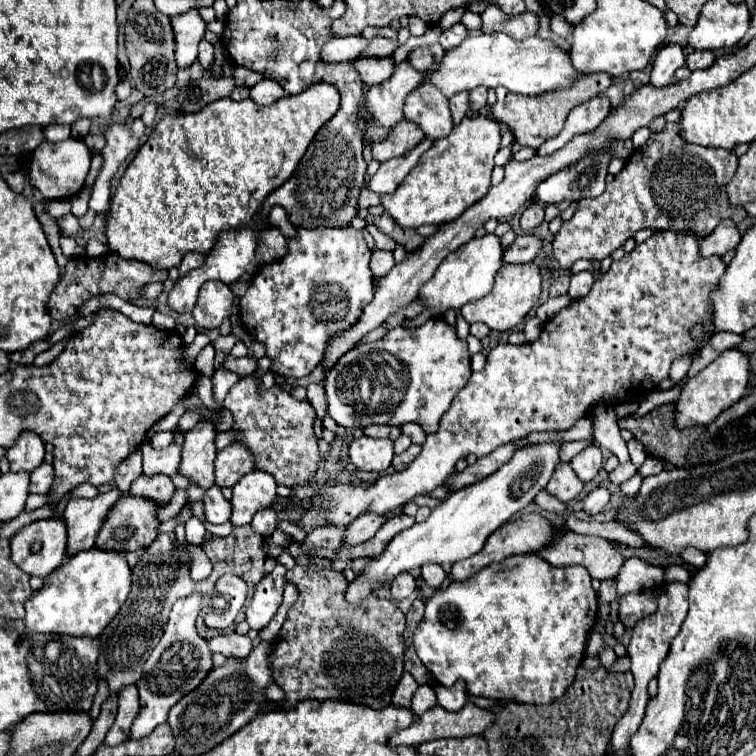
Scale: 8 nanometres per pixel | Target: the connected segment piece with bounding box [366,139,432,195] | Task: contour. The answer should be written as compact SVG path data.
M424 139L420 145L416 145L412 151L408 151L406 155L402 157L396 157L392 161L386 161L380 165L380 169L376 171L376 175L368 181L368 189L374 191L374 193L392 193L402 181L404 177L414 169L414 165L418 163L420 155L432 145L430 139Z

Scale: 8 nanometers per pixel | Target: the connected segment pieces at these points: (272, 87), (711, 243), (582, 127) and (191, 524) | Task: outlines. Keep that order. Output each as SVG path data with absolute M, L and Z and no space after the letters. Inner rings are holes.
M262 79L254 87L250 87L250 99L260 105L272 105L274 101L278 101L284 95L286 95L284 89L272 79Z
M728 219L728 221L720 221L720 225L702 239L700 243L700 255L702 257L710 257L710 255L724 255L730 249L736 249L736 245L740 243L740 233L736 229L736 225Z
M598 95L598 97L588 99L586 103L580 103L578 107L574 107L570 111L564 129L556 137L552 137L540 145L538 155L552 155L554 151L562 149L574 135L594 131L608 117L610 109L612 109L612 105L606 95Z
M190 517L186 521L186 541L190 545L200 545L204 539L204 533L206 533L206 529L204 529L204 523L200 519Z

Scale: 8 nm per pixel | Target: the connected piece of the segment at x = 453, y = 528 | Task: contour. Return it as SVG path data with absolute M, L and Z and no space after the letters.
M542 441L520 447L508 463L504 463L496 473L484 477L484 481L450 493L424 523L414 523L410 529L398 533L388 543L386 551L368 563L358 579L350 583L346 599L350 603L358 603L372 595L374 589L378 589L382 583L390 583L396 575L414 567L422 567L424 563L456 563L476 555L484 547L484 541L490 533L494 533L520 509L532 503L538 491L548 485L556 465L560 463L562 443L564 441Z

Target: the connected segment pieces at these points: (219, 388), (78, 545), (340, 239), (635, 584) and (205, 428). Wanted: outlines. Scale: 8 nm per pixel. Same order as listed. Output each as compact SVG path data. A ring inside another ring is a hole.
M216 369L216 371L214 371L214 375L212 375L212 387L214 387L214 401L218 403L218 409L222 407L228 389L230 389L236 381L240 381L240 379L242 379L242 377L238 377L236 373L232 373L232 371L228 371L228 369Z
M118 489L100 493L96 499L78 499L72 497L62 513L64 523L68 525L68 557L76 555L82 549L92 549L96 535L112 509L120 499Z
M352 227L334 229L296 229L298 235L288 239L288 255L264 265L252 279L246 295L240 299L240 319L248 333L266 347L266 357L272 361L272 371L284 377L304 377L322 359L328 337L352 327L364 305L374 297L374 275L368 267L370 249L362 231Z
M632 557L625 561L614 580L620 595L610 605L612 607L610 619L618 621L619 598L624 593L637 592L660 585L664 581L664 569L662 567L650 567L637 557ZM628 575L630 575L630 579L628 579Z
M200 421L200 425L184 435L184 453L178 473L202 489L214 485L214 437L216 431L210 421Z

